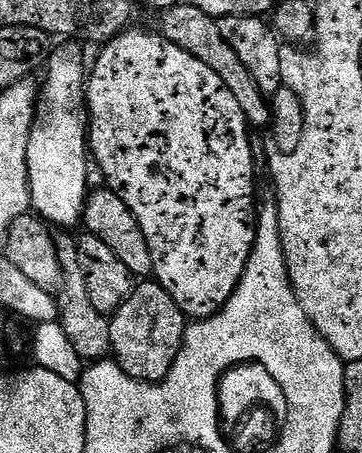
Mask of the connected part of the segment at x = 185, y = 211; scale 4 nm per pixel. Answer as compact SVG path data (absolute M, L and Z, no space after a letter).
M128 28L126 33L106 42L99 53L99 58L93 61L87 78L87 111L89 114L89 153L99 164L101 172L107 176L106 184L110 190L128 204L130 211L136 216L145 239L148 240L149 251L152 252L154 280L181 307L184 318L202 319L220 313L227 306L227 301L241 283L241 275L249 263L249 255L255 242L255 227L257 224L257 201L255 205L255 157L251 154L251 137L245 115L241 111L241 103L233 99L233 91L221 83L217 71L209 71L201 59L193 59L181 47L166 41L158 32L146 33L143 29Z

